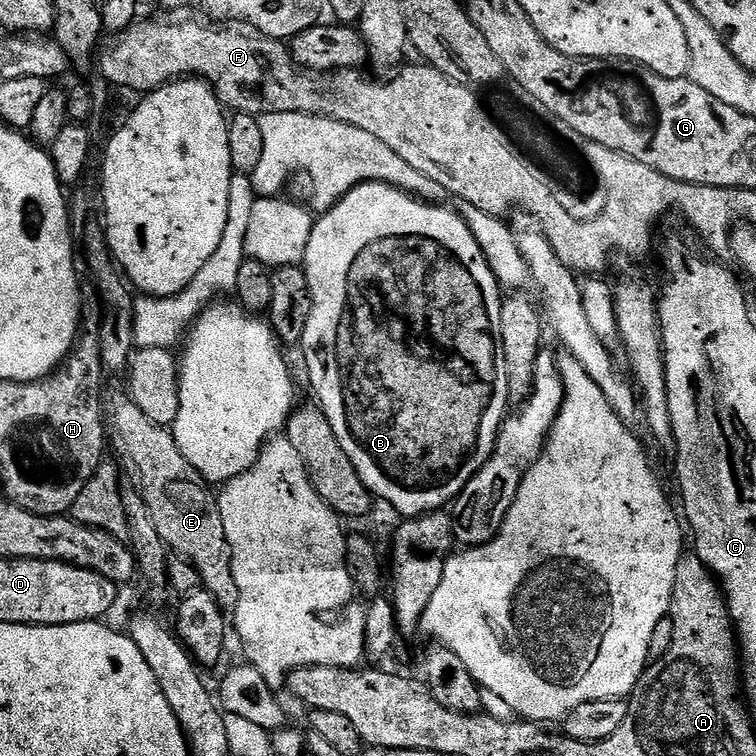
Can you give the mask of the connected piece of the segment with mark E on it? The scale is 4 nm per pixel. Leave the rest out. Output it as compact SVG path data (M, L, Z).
M123 391L116 392L106 400L106 426L110 431L110 440L116 443L116 448L136 467L140 475L138 487L144 496L146 506L150 506L150 518L154 518L154 526L158 526L158 534L162 534L165 544L173 553L179 554L185 560L192 561L196 567L196 576L201 580L203 591L214 594L214 598L225 610L235 609L238 602L238 586L234 582L234 570L232 569L232 551L230 542L226 542L226 526L222 526L222 514L217 497L213 489L186 462L182 450L178 450L178 442L173 436L171 427L150 422L142 410L133 402L131 395Z

